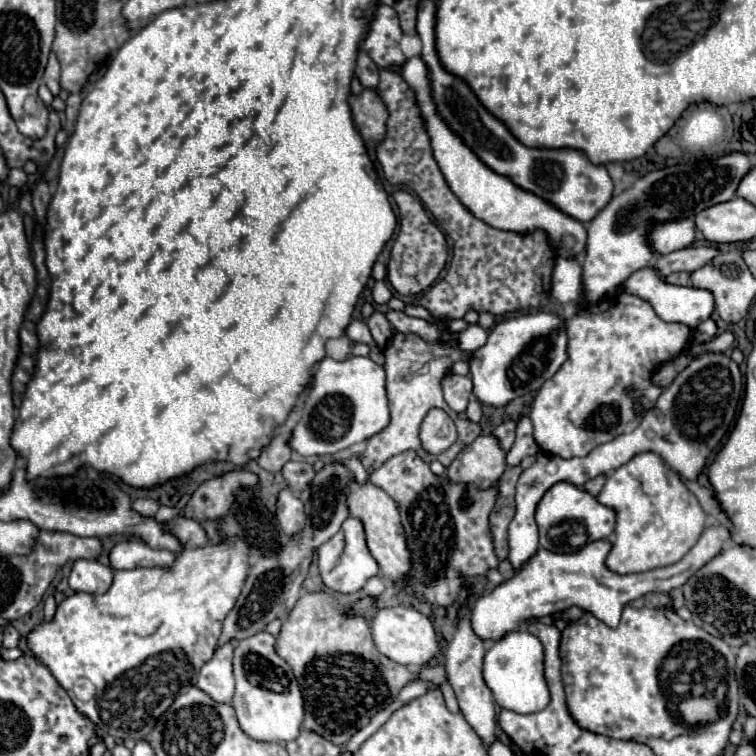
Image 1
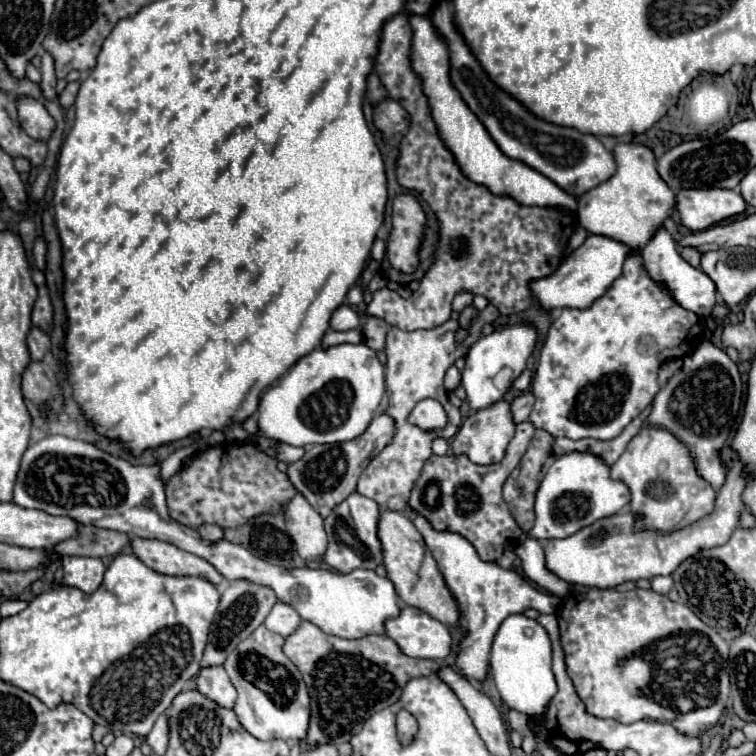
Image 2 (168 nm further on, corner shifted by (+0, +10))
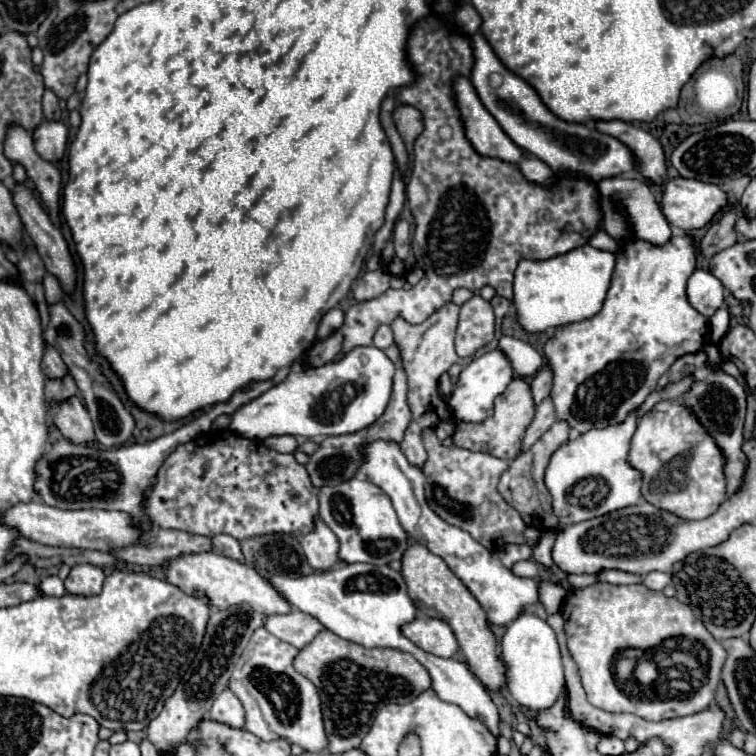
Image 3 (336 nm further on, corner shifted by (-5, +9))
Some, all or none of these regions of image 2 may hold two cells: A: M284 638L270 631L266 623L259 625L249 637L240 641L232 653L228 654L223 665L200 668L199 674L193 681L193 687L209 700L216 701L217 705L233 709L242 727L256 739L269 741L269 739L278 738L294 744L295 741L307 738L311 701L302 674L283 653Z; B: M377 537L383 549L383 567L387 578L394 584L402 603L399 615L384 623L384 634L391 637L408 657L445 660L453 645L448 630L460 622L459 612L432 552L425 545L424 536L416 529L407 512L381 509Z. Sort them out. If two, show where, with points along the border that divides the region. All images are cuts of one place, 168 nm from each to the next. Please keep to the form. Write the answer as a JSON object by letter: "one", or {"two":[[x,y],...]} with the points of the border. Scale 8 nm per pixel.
{"A":{"two":[[223,665],[227,677],[236,692],[236,698],[232,705],[233,708]]},"B":{"two":[[402,605],[416,606],[448,627]]}}

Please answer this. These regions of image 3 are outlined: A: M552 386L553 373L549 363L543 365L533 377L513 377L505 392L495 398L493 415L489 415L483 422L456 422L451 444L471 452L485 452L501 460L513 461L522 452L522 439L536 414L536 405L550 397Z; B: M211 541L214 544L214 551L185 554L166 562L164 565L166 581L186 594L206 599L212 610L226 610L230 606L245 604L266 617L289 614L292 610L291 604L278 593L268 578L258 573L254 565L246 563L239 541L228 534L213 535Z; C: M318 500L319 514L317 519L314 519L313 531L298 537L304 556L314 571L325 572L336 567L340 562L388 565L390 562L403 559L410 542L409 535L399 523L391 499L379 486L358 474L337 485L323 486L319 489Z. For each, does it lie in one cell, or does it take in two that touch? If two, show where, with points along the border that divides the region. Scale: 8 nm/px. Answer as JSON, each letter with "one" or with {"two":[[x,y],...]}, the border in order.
{"A":{"two":[[529,378],[529,389],[535,405]]},"B":{"two":[[213,551],[229,558],[245,563]]},"C":{"two":[[318,516],[338,539],[338,557],[341,561]]}}

